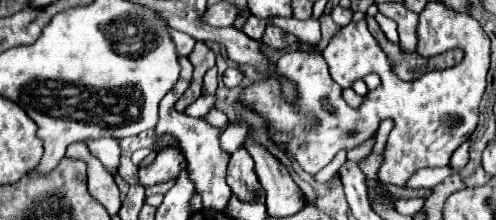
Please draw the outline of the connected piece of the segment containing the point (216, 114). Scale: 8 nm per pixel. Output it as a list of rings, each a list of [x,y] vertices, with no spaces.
[[[216,108],[208,110],[208,114],[204,116],[204,120],[206,120],[208,124],[212,124],[212,126],[224,126],[224,124],[228,124],[228,118],[224,116],[224,112],[220,112],[220,110],[216,110]]]

